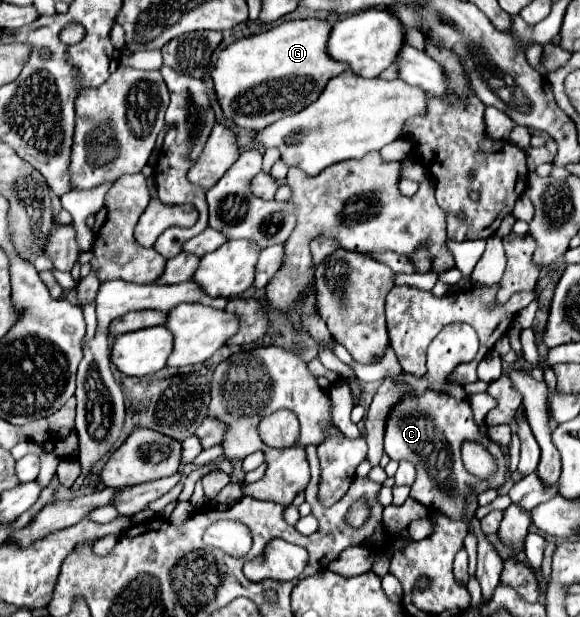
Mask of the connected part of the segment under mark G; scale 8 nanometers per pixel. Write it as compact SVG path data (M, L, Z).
M294 19L238 39L224 49L210 69L224 115L244 129L262 131L278 119L314 103L328 81L348 69L348 63L340 63L328 55L330 31L332 25L326 19Z

